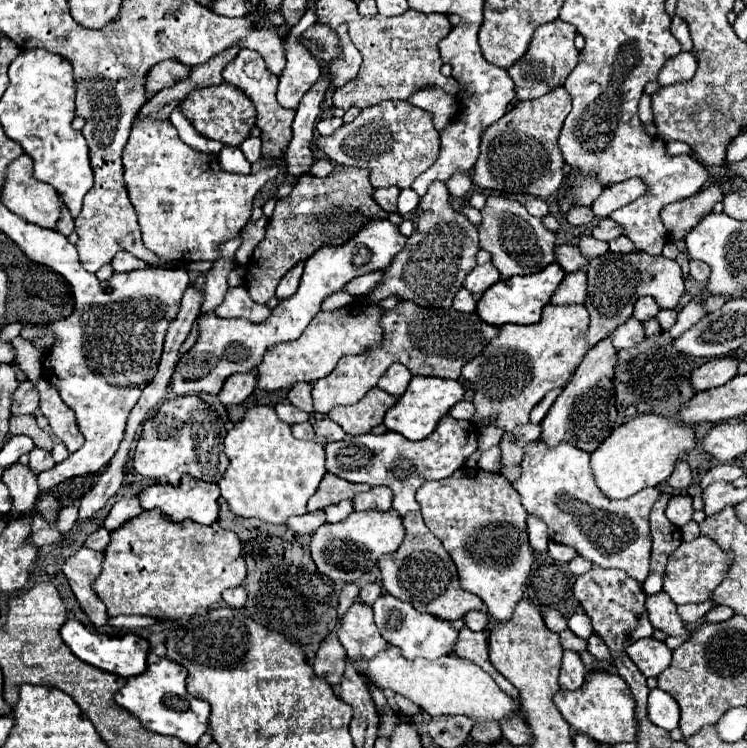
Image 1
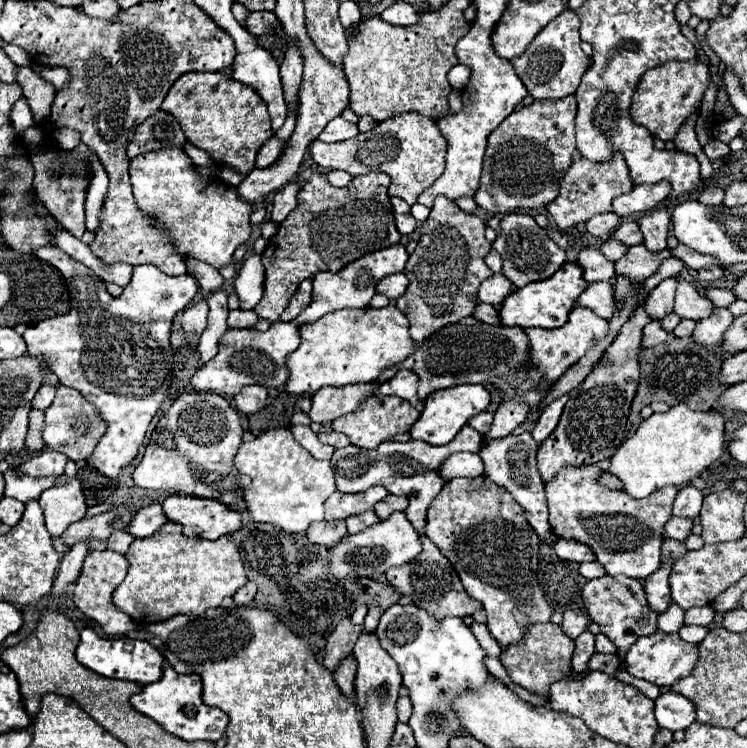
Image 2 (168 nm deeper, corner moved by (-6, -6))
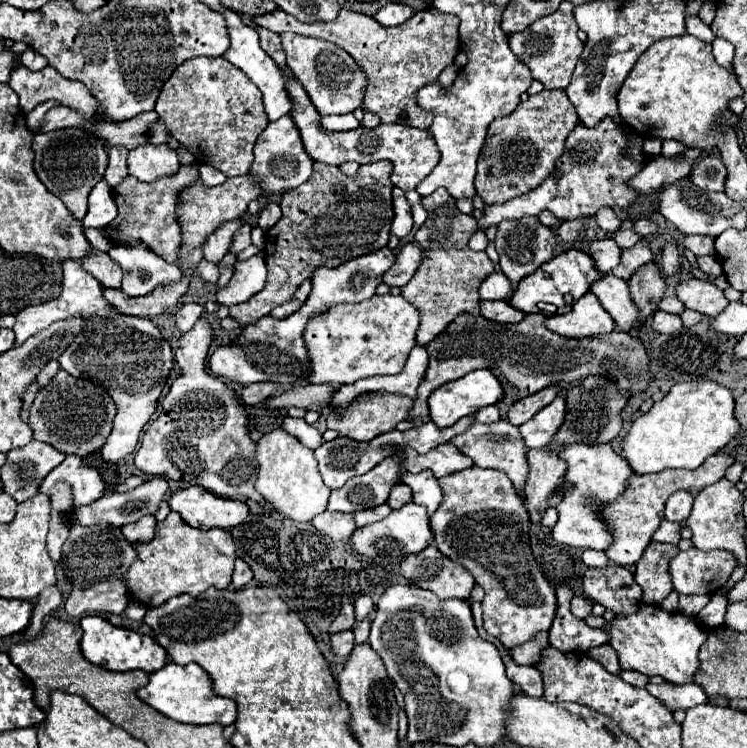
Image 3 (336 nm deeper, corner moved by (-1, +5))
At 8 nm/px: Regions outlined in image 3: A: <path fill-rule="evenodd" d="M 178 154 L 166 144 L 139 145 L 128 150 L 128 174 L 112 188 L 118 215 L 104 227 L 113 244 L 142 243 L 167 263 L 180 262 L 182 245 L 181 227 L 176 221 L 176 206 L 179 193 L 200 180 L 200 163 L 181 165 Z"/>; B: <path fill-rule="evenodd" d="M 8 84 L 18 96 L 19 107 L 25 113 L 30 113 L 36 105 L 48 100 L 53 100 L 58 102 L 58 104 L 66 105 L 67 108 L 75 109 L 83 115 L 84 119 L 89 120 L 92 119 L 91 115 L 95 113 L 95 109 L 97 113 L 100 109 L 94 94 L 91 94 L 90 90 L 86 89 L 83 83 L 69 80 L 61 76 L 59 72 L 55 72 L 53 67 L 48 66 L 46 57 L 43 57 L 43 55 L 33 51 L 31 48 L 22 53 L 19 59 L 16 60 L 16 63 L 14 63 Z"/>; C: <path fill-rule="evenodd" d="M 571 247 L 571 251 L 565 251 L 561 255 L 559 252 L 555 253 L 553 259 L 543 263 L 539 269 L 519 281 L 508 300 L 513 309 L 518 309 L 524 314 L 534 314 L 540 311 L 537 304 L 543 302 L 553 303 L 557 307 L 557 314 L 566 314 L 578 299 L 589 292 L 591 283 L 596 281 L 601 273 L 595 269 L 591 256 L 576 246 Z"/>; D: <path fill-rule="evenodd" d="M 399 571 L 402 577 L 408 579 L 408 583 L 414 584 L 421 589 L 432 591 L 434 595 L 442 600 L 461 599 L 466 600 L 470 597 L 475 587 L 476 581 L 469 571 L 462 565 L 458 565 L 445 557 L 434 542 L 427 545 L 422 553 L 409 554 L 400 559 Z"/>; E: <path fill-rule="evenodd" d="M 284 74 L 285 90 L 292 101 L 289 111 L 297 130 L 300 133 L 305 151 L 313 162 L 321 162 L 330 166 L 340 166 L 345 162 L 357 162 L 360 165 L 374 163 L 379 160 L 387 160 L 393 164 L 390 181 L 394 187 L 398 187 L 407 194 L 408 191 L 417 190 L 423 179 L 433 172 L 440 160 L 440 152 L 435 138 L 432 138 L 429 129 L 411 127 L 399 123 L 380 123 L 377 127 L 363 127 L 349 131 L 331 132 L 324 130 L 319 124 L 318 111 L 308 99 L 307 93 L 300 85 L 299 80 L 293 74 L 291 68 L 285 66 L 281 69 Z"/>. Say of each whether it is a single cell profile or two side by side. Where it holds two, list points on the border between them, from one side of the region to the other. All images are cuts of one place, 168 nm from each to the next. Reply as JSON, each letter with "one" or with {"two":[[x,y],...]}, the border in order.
{"A":{"two":[[181,165],[173,175],[161,177],[151,182],[143,182],[128,174]]},"B":{"two":[[19,59],[33,71],[48,66]]},"C":"one","D":"one","E":"one"}

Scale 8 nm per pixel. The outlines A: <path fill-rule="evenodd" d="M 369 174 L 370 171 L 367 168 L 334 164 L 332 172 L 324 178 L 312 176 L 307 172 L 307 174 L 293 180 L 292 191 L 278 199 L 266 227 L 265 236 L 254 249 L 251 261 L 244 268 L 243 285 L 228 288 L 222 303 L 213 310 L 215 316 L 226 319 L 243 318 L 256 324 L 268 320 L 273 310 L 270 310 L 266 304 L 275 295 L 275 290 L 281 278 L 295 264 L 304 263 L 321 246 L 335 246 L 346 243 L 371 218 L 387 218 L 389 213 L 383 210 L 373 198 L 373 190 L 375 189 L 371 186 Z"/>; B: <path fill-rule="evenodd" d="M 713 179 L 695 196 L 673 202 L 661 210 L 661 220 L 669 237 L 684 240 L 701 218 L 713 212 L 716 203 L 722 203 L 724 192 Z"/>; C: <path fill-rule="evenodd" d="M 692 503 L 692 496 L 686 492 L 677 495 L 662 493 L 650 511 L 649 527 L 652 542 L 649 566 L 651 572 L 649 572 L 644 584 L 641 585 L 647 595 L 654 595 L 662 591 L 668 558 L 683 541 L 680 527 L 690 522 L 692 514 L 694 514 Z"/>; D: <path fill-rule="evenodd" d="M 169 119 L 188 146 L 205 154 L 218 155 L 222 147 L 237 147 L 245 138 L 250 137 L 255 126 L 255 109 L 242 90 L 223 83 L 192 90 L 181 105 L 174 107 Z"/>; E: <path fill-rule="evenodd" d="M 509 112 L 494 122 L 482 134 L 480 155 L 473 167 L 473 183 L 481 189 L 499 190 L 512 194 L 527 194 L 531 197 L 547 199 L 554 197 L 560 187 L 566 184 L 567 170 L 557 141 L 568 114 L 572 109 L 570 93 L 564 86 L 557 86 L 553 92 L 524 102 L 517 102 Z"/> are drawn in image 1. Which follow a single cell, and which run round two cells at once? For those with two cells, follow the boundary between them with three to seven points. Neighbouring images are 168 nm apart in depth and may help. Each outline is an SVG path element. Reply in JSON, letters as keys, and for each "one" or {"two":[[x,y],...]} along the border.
{"A":{"two":[[244,284],[249,295],[257,303],[265,305]]},"B":"one","C":{"two":[[673,495],[667,501],[664,513],[679,527]]},"D":{"two":[[181,105],[183,113],[199,133],[220,141],[225,145]]},"E":"one"}

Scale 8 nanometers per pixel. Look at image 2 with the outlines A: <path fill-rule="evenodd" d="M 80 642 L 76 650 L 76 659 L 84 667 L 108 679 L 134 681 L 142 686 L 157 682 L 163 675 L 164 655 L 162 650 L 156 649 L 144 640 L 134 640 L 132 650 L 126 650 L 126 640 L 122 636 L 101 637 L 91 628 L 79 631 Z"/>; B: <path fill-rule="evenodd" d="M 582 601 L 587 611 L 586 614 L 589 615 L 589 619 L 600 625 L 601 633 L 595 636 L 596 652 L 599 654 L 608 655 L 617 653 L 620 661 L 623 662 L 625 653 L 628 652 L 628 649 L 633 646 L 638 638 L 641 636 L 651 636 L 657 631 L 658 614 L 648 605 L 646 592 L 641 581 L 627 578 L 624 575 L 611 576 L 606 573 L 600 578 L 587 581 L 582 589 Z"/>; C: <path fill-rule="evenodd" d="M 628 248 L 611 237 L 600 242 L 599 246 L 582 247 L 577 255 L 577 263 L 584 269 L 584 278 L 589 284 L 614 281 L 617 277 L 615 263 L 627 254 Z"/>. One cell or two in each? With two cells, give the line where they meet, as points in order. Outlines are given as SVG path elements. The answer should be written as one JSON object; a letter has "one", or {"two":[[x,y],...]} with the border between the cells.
{"A":"one","B":{"two":[[600,633],[603,633],[615,645],[617,652]]},"C":{"two":[[599,246],[598,248],[615,262]]}}

